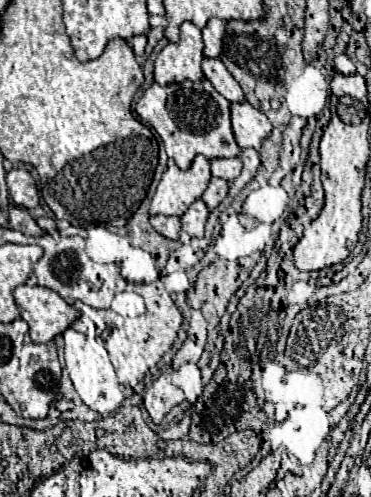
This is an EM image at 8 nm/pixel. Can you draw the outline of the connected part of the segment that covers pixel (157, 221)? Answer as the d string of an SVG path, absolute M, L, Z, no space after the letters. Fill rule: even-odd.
M152 216L150 218L152 228L162 234L168 240L178 240L182 232L182 222L178 216Z

